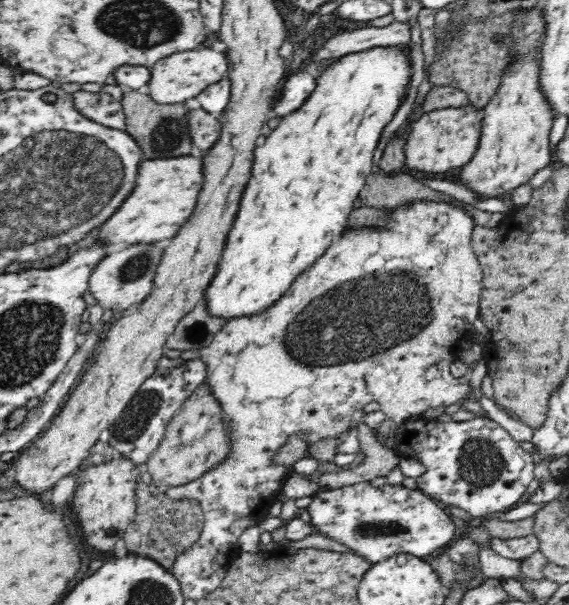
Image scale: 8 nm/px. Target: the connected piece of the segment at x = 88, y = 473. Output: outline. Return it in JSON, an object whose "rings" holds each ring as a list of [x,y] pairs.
{"rings":[[[117,455],[98,465],[92,465],[79,473],[78,486],[70,500],[80,520],[80,530],[86,536],[86,544],[94,552],[108,552],[124,536],[124,531],[133,522],[137,507],[135,490],[140,477],[134,477],[132,470],[142,468],[140,464]]]}

